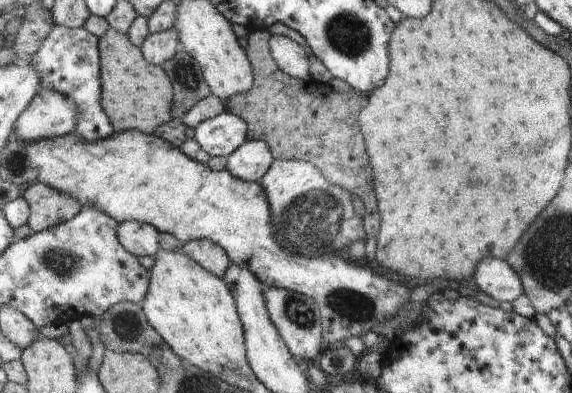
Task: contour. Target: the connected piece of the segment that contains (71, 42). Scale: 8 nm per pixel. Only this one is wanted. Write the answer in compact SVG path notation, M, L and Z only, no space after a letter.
M55 25L52 34L40 48L40 52L32 58L31 65L42 74L43 90L58 90L68 98L74 98L80 106L80 122L72 136L98 142L102 138L110 138L115 129L104 107L104 86L102 86L103 67L101 56L101 38L86 28L74 29L68 26Z

